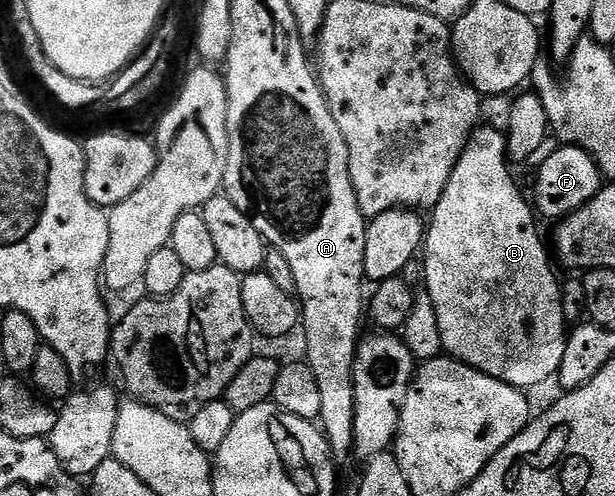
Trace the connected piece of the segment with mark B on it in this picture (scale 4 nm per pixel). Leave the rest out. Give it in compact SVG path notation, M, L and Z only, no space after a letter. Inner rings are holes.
M479 125L471 136L460 160L456 160L456 168L452 168L452 176L448 176L448 184L444 188L440 200L429 215L424 239L424 258L426 254L426 286L424 286L424 290L429 294L432 304L436 308L436 320L440 324L443 351L451 358L465 362L473 370L484 372L504 384L517 386L519 390L526 392L529 391L529 386L538 386L541 382L548 381L549 378L551 381L558 373L560 360L564 360L564 348L568 333L566 310L562 307L562 290L558 287L558 278L554 275L553 268L550 267L551 251L548 249L547 243L546 246L542 243L542 234L538 231L539 219L536 217L536 211L528 201L527 195L526 198L522 195L521 188L514 183L514 178L510 175L512 166L506 152L505 133L497 125L486 125Z

